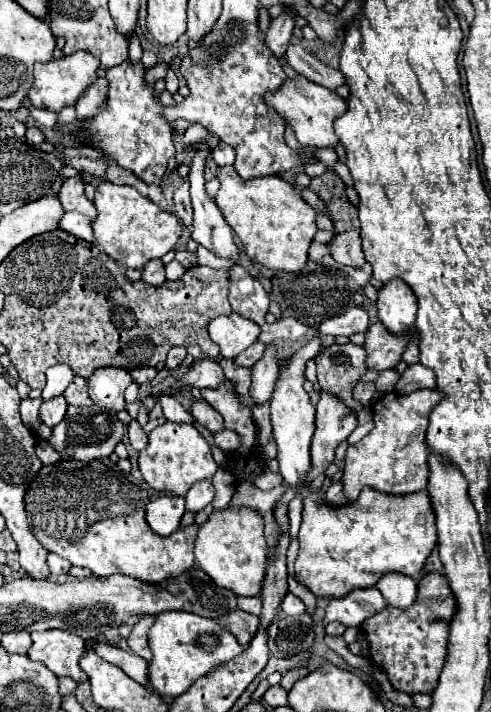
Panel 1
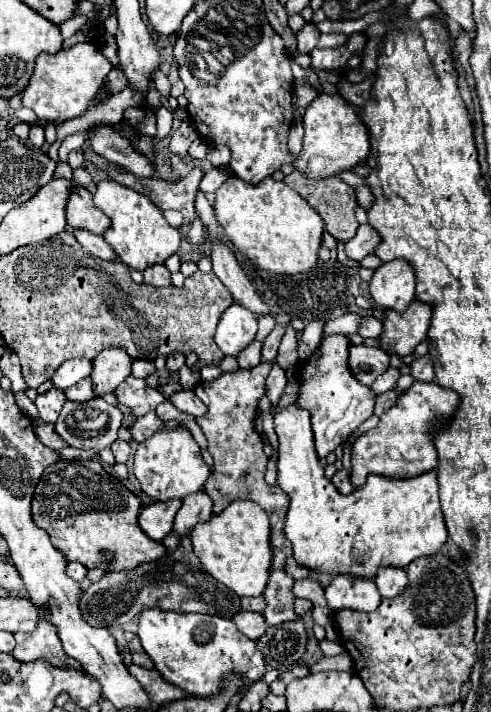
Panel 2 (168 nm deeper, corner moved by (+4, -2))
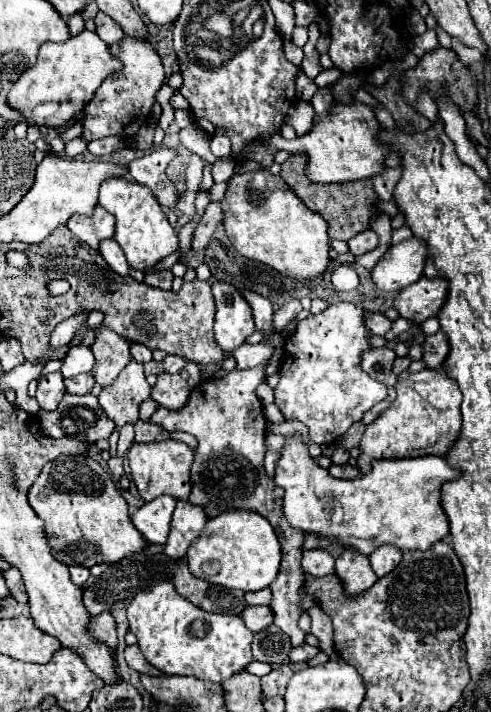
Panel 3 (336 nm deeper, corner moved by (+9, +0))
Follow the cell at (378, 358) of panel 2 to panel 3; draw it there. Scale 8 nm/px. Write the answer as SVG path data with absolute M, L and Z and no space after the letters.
M370 348L362 354L360 366L362 370L374 378L384 382L388 388L392 388L396 384L396 376L392 374L392 362L394 362L396 354L390 348Z

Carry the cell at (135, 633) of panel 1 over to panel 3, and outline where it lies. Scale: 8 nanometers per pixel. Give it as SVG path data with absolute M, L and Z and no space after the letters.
M126 646L124 656L126 656L126 664L132 670L140 672L140 674L150 674L150 676L160 676L162 674L158 668L154 668L150 662L146 662L146 658L142 656L142 652L140 652L138 646Z

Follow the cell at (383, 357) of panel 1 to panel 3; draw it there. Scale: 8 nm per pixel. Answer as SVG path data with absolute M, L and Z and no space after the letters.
M420 278L412 286L404 288L394 300L394 308L402 318L420 326L424 320L438 314L446 300L446 280L442 278Z

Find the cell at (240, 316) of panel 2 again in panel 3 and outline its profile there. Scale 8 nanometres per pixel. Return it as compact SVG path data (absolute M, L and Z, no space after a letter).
M212 284L212 294L216 300L214 338L218 346L226 354L230 354L234 348L242 346L254 332L252 310L232 284Z

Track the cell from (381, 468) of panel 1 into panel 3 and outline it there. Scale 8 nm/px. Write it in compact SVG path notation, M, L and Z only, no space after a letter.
M422 370L402 378L396 384L396 400L366 426L360 440L360 456L356 468L362 474L370 472L372 460L398 460L420 456L444 456L460 434L462 392L458 384L444 374L444 370Z

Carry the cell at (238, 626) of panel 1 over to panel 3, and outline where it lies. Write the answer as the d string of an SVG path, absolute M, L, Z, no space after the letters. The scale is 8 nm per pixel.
M248 606L240 614L240 618L246 624L246 628L250 628L252 632L258 632L268 624L272 624L272 610L268 606Z

